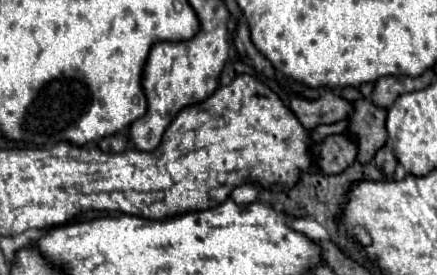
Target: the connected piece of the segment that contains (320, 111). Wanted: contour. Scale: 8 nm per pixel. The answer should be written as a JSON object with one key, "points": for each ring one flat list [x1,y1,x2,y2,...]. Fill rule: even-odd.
{"points":[[325,92,317,100,303,100,303,98,293,98,289,104,291,112,297,116,297,120,303,124,307,132,317,128,319,124,335,124,341,118,349,118,353,112,351,102,335,96,333,92]]}

